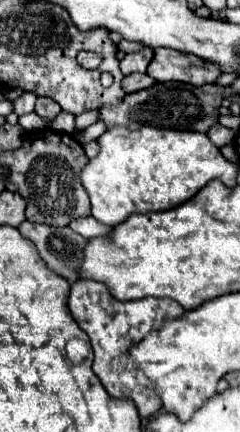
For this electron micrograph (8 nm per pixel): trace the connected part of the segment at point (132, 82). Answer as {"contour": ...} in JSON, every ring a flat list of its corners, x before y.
{"contour":[[128,74,122,80,122,90,126,94,132,94,132,92,138,92,138,90,150,88,152,84,154,84,154,80,148,74]]}

